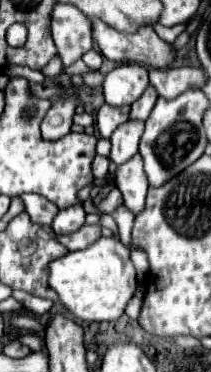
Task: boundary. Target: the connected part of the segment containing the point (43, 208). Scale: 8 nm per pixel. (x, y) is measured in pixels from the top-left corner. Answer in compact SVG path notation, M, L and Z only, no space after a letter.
M23 195L21 197L23 203L25 203L25 211L29 213L31 221L33 223L39 223L39 225L51 225L55 215L59 213L59 207L51 201L47 201L45 197L39 197L39 195Z

